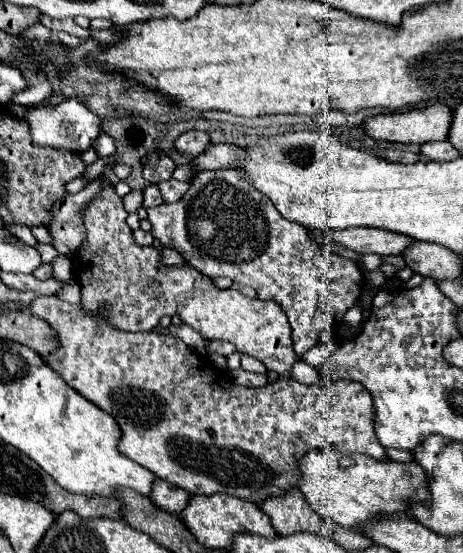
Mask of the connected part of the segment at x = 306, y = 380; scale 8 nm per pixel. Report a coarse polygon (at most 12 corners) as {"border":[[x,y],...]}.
{"border":[[299,360],[291,376],[303,384],[323,384],[321,368]]}

